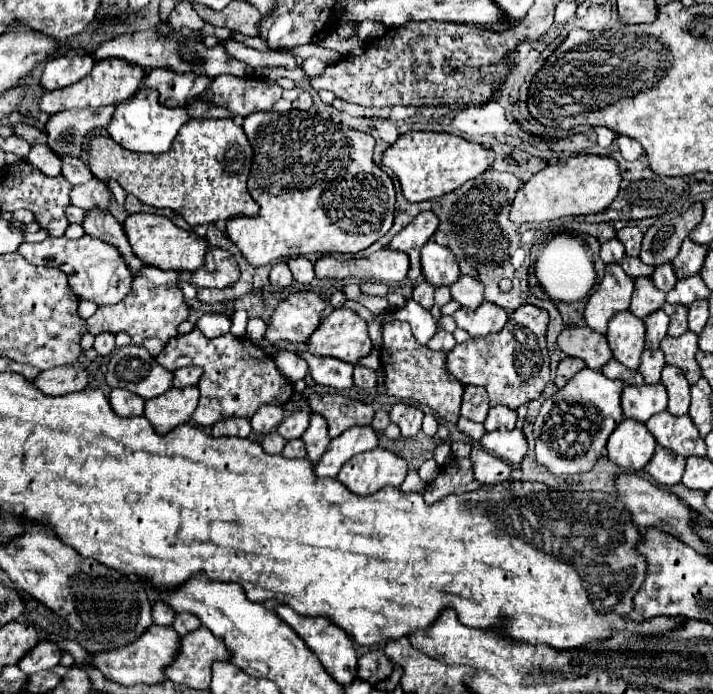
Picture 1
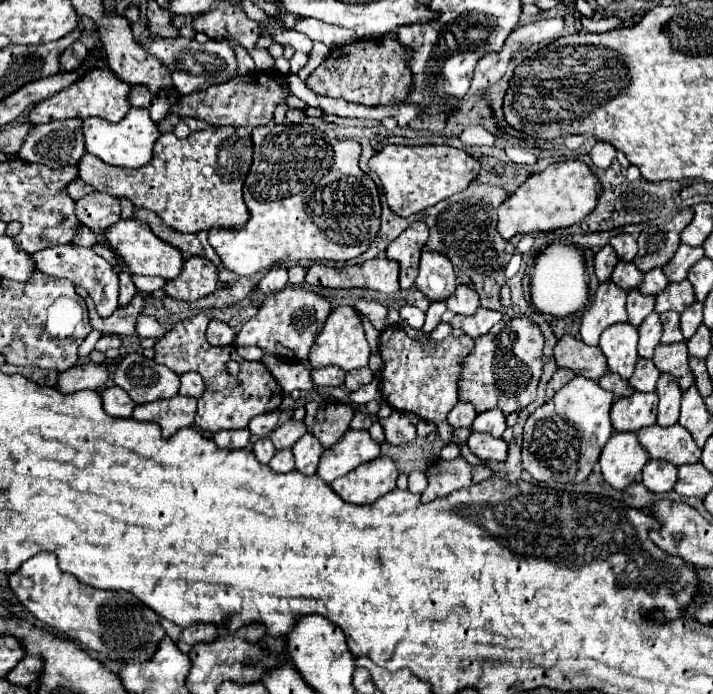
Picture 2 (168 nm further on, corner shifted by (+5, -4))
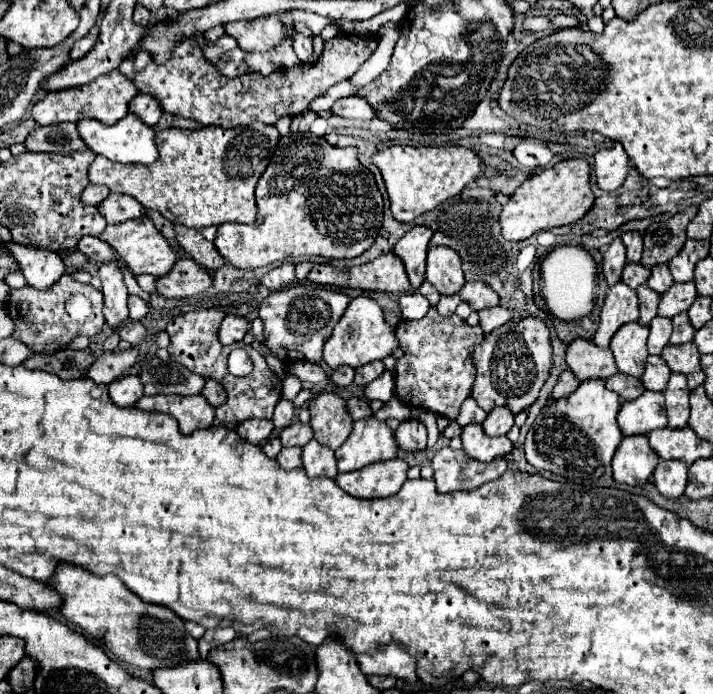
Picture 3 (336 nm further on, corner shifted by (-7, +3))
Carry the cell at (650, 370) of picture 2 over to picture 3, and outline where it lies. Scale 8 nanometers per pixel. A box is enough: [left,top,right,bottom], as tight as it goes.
[642,355,670,391]

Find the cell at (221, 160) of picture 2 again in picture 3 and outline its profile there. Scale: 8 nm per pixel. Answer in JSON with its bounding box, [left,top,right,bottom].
[88,123,278,229]

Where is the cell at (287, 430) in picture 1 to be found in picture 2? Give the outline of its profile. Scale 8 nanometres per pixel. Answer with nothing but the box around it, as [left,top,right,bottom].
[270,420,306,450]

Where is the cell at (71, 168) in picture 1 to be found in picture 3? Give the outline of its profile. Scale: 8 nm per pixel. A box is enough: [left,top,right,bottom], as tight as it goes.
[82,185,108,205]

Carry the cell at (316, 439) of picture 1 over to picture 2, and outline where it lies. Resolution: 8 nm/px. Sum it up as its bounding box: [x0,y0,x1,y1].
[292,434,324,474]

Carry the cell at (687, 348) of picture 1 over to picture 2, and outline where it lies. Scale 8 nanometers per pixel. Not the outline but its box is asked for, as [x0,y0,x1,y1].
[654,342,694,392]

